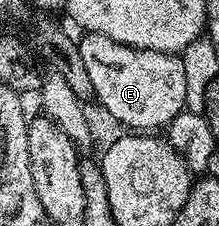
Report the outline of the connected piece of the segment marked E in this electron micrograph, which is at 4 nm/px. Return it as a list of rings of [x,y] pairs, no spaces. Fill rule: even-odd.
[[[95,32],[85,33],[77,43],[84,68],[95,87],[97,103],[106,107],[112,119],[127,124],[130,127],[127,129],[165,129],[186,108],[186,83],[181,55],[129,48]]]

